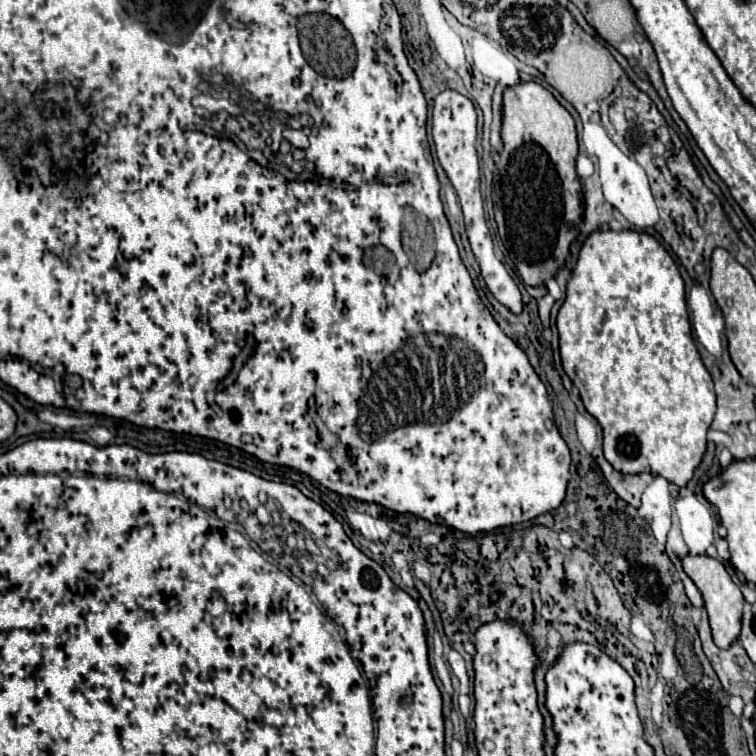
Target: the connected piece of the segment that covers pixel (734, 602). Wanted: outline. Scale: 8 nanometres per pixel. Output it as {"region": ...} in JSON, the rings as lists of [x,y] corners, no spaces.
{"region":[[[686,554],[682,558],[682,568],[684,572],[692,578],[692,582],[698,586],[700,594],[704,596],[706,610],[708,610],[708,620],[712,628],[712,638],[718,648],[728,648],[740,634],[740,620],[742,620],[742,604],[744,598],[740,596],[740,588],[732,582],[730,574],[726,572],[724,564],[718,562],[712,556],[694,556]]]}

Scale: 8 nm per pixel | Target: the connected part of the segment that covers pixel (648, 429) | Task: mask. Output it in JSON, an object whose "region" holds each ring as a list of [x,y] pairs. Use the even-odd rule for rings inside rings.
{"region":[[[608,228],[608,230],[592,232],[580,248],[576,268],[572,270],[572,278],[566,286],[566,300],[558,310],[556,326],[558,326],[558,334],[560,334],[562,368],[570,376],[574,386],[580,390],[580,398],[584,402],[584,408],[602,426],[606,460],[622,474],[652,472],[652,474],[664,476],[668,482],[672,482],[676,486],[686,486],[686,482],[692,478],[694,468],[700,464],[702,454],[706,450],[706,432],[708,432],[708,428],[712,424],[712,416],[716,412],[716,394],[714,394],[712,378],[702,364],[702,358],[698,354],[698,348],[696,348],[696,342],[692,336],[692,326],[690,326],[690,316],[688,316],[688,306],[686,306],[686,294],[684,294],[684,282],[680,278],[676,262],[664,250],[664,246],[654,236],[650,236],[646,232],[636,232],[636,230],[616,232],[616,230]]]}

